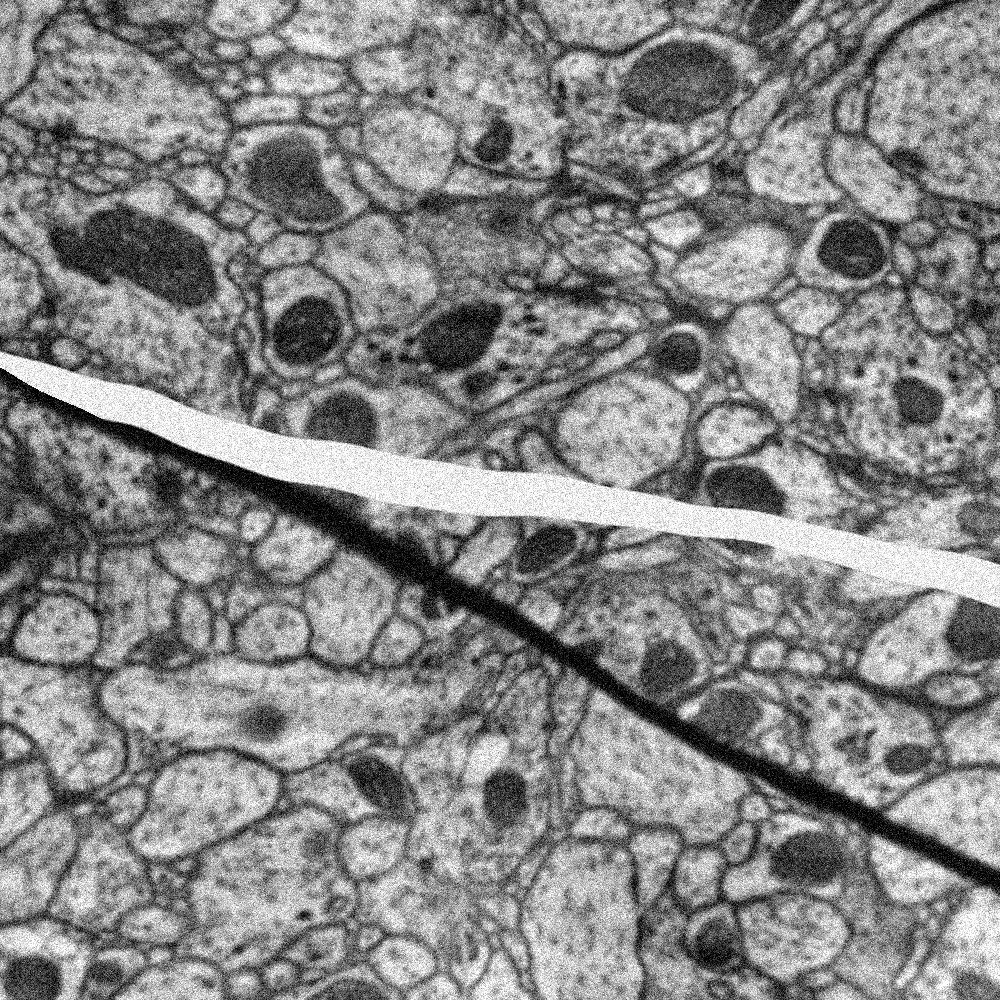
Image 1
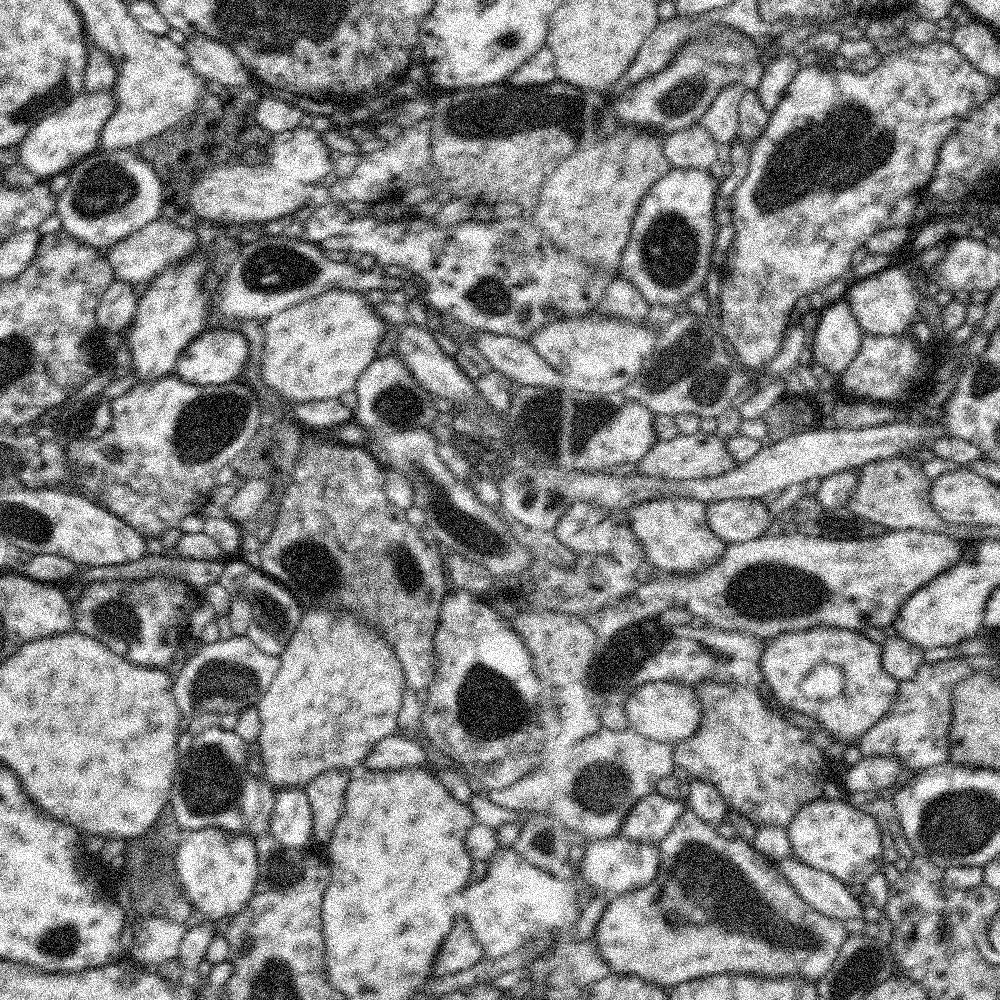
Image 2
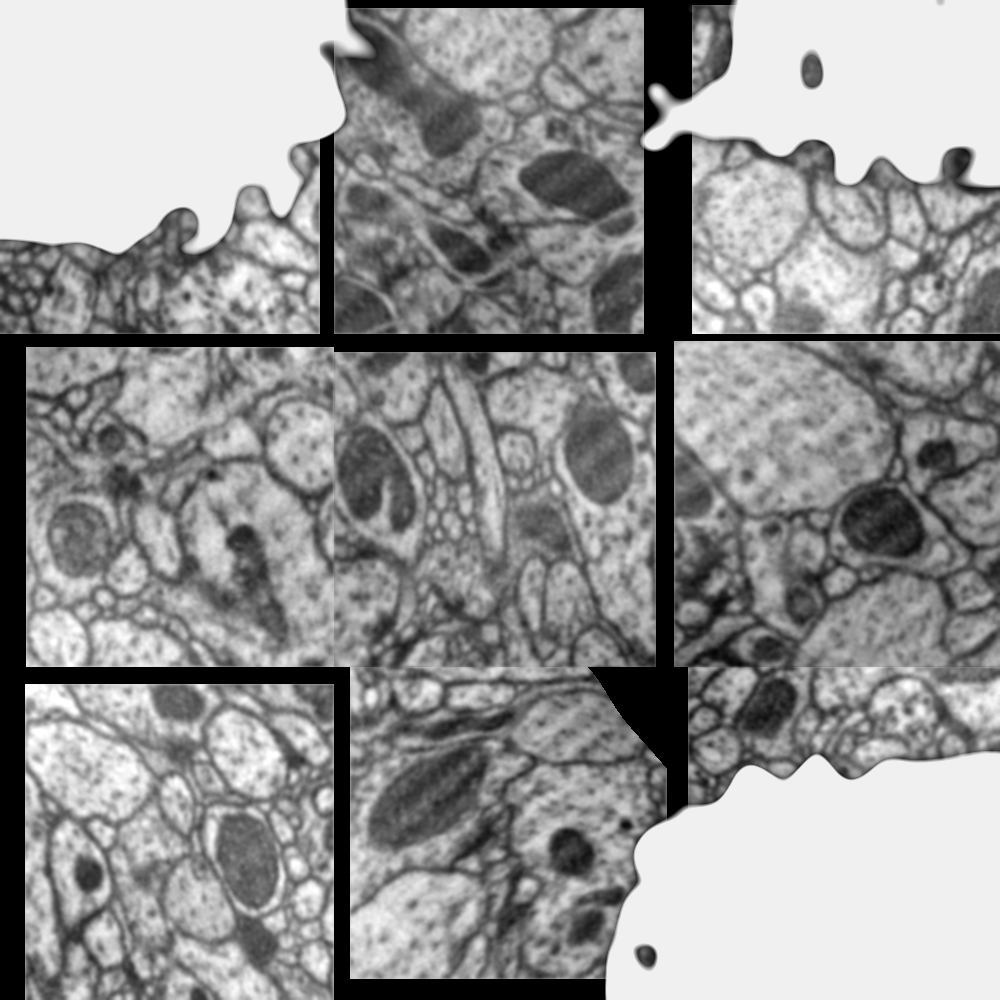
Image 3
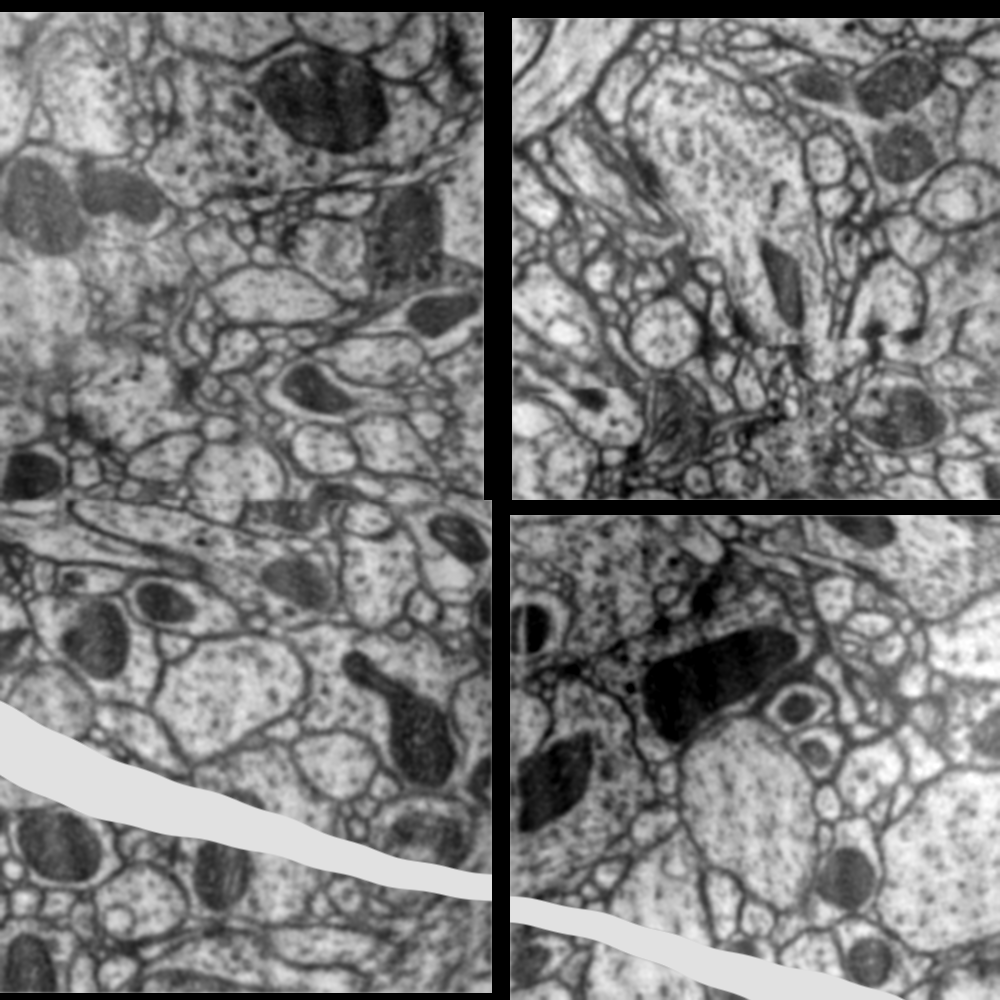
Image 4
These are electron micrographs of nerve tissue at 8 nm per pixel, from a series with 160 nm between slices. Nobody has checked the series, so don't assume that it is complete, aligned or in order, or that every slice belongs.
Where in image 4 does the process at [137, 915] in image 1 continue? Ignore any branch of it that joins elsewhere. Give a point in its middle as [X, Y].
[142, 735]

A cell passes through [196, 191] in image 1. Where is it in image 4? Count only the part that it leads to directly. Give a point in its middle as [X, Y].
[826, 162]

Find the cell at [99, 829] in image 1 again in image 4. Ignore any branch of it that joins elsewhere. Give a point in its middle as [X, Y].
[89, 634]

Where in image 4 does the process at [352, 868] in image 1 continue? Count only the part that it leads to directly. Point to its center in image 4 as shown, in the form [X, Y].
[339, 766]

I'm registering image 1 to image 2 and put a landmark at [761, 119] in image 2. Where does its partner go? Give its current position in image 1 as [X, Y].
[216, 231]

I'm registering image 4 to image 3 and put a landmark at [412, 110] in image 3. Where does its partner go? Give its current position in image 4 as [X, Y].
[694, 664]

